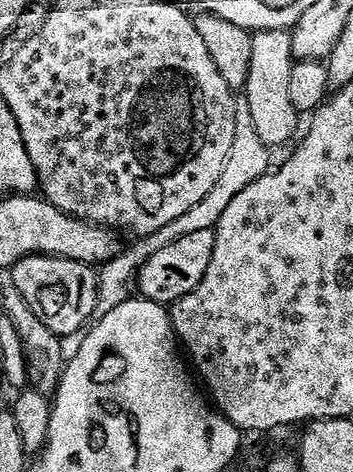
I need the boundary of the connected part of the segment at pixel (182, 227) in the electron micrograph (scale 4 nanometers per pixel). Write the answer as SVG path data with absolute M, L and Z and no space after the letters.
M245 97L236 98L235 108L237 109L237 133L233 133L233 149L229 149L229 161L225 161L225 169L221 173L221 178L217 180L217 185L213 185L211 192L203 200L197 201L197 205L193 205L193 209L189 209L189 213L177 217L177 221L165 225L165 229L152 235L142 236L138 241L132 242L135 244L128 251L127 248L122 250L120 255L98 268L97 305L91 314L92 324L100 323L106 314L117 309L117 305L121 305L129 298L127 286L130 283L132 286L133 280L145 265L145 261L149 261L149 257L153 257L155 253L161 253L161 249L165 249L181 237L201 233L201 229L214 231L225 214L225 209L229 209L230 203L237 198L237 193L249 189L249 185L253 185L253 181L257 181L262 175L272 170L271 155L273 155L273 151L272 148L265 145L265 141L261 141L261 136L257 133L257 125L253 125L253 113L249 113L249 101Z

